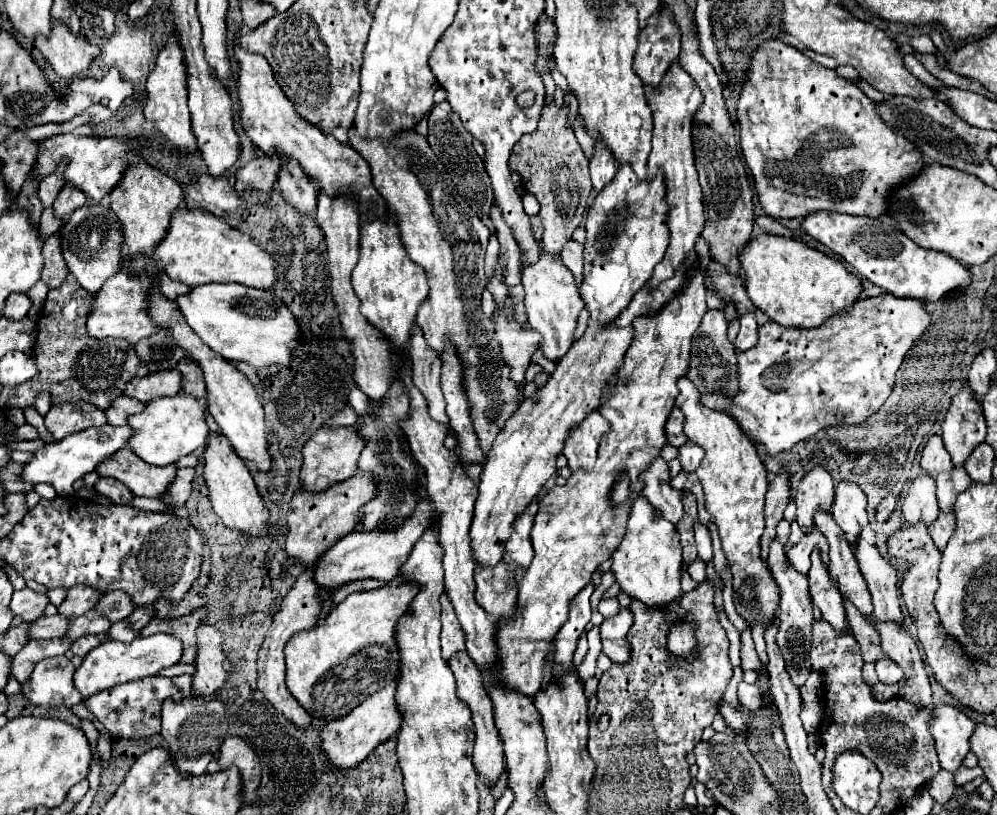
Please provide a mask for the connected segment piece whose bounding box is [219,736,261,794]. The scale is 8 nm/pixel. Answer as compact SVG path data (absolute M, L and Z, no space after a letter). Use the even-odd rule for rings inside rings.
M233 736L225 738L221 746L219 764L223 770L233 764L241 770L245 794L251 794L257 790L261 780L261 760L257 758L257 750L253 750L251 742L245 742L243 738L233 738Z

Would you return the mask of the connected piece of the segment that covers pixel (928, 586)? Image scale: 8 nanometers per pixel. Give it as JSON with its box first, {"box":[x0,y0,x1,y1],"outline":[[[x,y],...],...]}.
{"box":[889,524,941,594],"outline":[[[923,524],[905,526],[889,538],[889,554],[903,564],[903,582],[901,594],[935,594],[937,590],[937,572],[941,564],[941,552],[933,544],[929,530]]]}

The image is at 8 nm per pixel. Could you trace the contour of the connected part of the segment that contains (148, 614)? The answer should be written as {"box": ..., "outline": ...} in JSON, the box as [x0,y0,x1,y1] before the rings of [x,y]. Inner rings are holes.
{"box":[127,606,155,632],"outline":[[[137,606],[135,612],[127,618],[133,624],[133,630],[139,632],[141,628],[145,628],[151,620],[155,618],[155,610],[151,606]]]}

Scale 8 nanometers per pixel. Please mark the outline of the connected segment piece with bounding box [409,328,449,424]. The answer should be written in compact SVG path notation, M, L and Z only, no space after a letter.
M413 330L413 342L409 342L409 356L413 360L413 384L421 390L429 404L429 414L437 422L449 422L445 414L445 398L439 384L441 358L425 342L421 330Z

